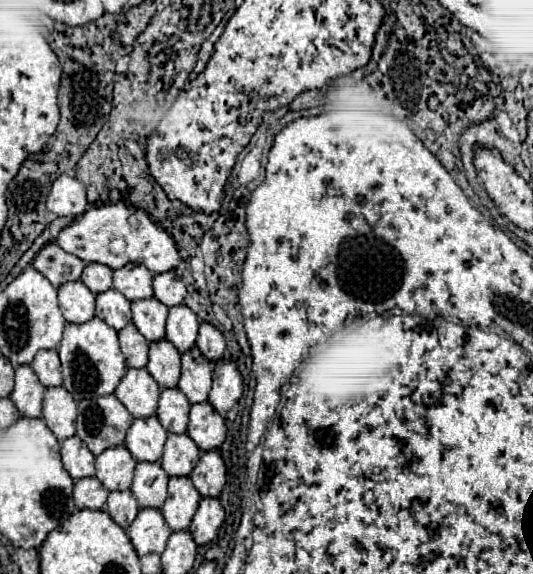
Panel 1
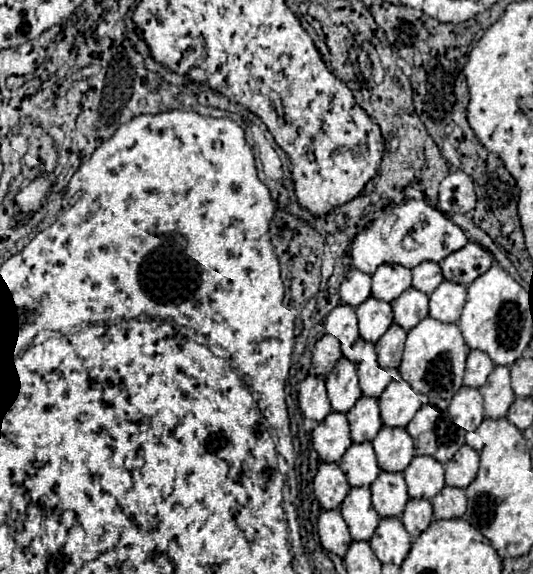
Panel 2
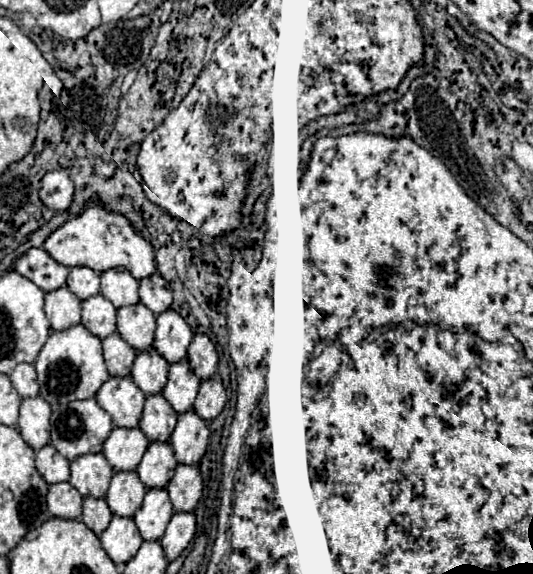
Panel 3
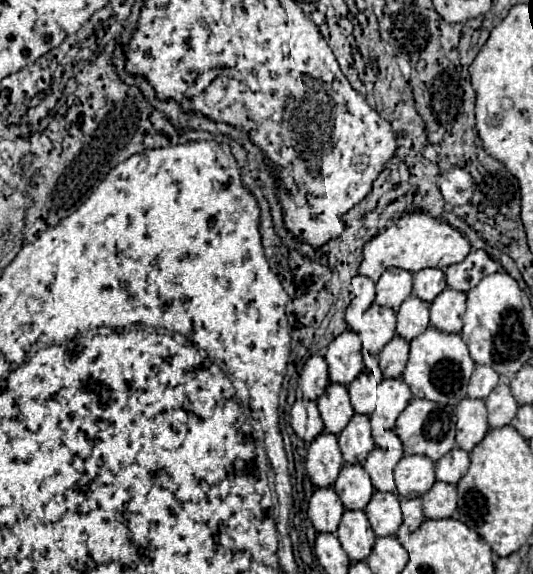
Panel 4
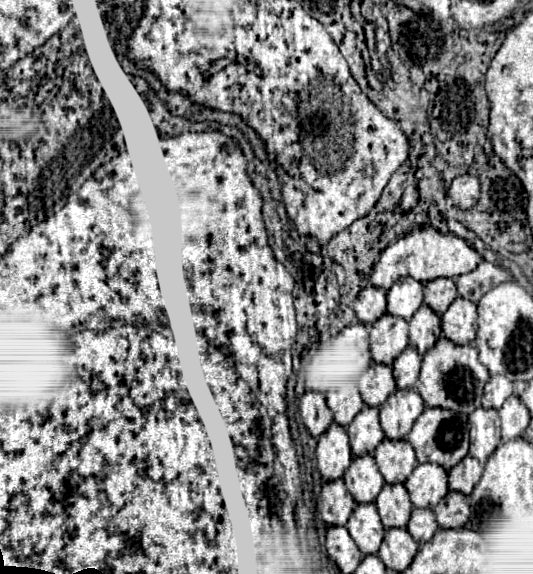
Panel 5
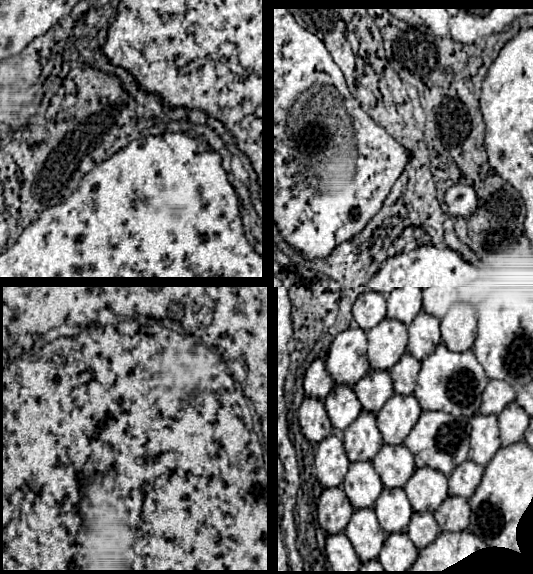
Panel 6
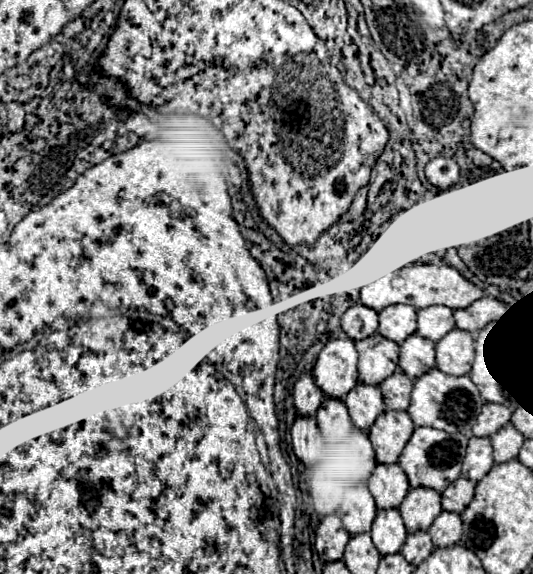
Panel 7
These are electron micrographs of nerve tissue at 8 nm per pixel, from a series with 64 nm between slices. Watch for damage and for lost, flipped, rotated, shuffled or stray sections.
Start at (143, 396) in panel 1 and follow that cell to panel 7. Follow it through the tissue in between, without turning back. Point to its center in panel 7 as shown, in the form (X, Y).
(389, 435)

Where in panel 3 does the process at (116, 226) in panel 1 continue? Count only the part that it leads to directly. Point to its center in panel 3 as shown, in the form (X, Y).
(96, 238)

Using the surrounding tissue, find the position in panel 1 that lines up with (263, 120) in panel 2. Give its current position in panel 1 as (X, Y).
(262, 125)

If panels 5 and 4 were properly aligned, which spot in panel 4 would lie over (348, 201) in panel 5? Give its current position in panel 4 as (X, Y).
(337, 195)

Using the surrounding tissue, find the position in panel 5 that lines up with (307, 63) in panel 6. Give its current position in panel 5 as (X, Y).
(311, 51)

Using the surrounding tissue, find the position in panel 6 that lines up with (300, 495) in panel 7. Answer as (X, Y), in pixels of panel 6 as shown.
(303, 473)

